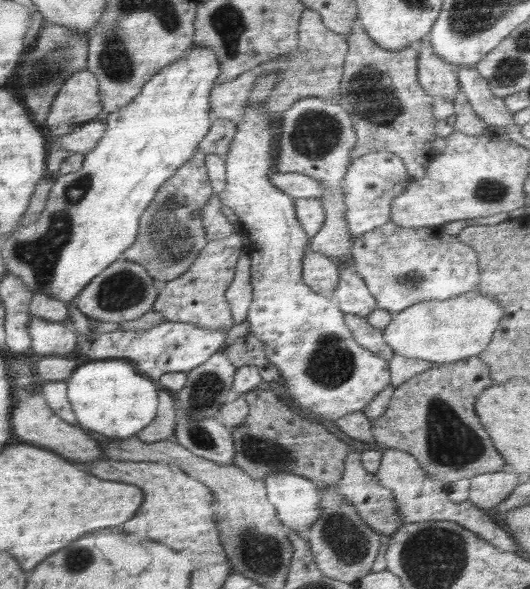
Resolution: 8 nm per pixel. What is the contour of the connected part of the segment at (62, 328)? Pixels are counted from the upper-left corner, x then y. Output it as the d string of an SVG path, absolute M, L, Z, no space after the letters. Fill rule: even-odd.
M30 317L27 330L31 337L30 354L71 355L77 349L78 333L66 323L53 323Z

